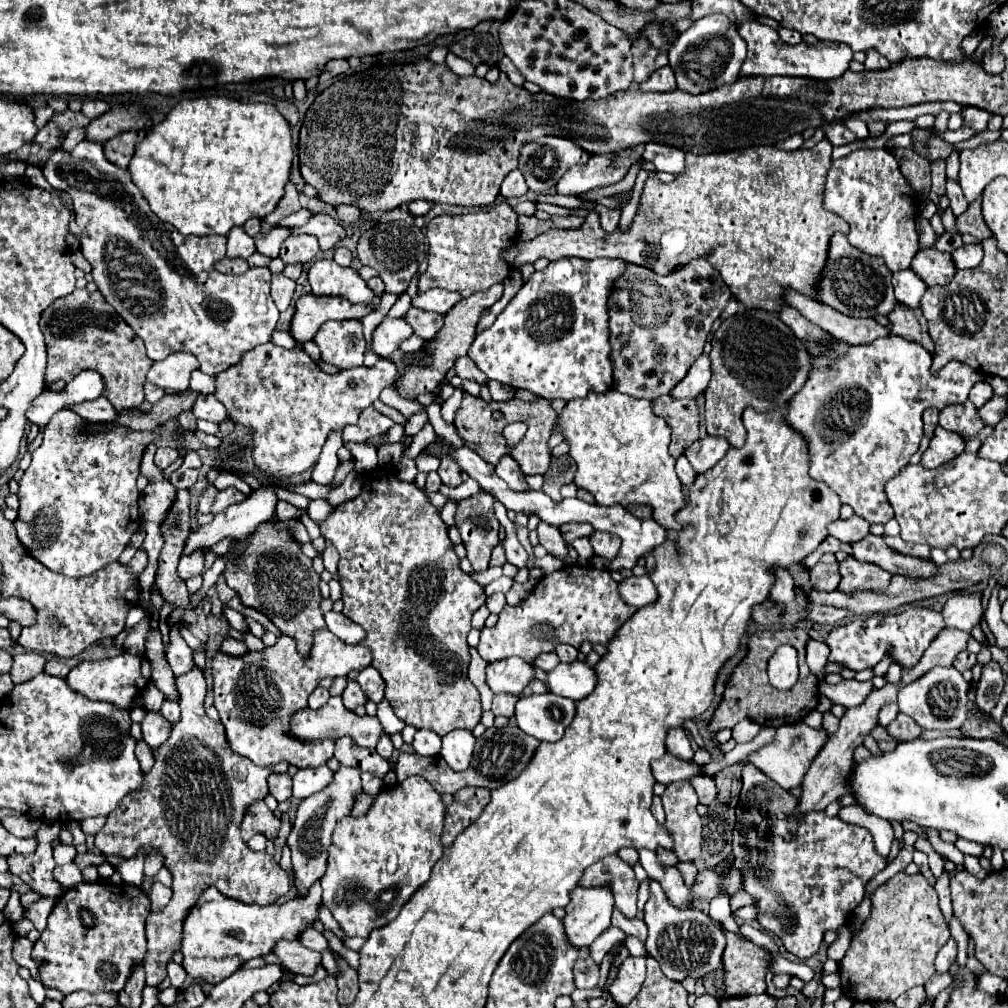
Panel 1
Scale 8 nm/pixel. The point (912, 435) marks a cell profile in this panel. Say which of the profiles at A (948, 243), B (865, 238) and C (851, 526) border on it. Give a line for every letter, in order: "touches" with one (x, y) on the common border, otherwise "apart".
A: apart
B: apart
C: touches (863, 518)

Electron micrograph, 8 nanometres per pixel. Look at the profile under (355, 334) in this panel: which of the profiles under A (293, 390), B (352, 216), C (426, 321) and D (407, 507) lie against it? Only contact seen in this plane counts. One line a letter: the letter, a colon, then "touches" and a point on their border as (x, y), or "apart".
A: touches (351, 367)
B: apart
C: apart
D: apart

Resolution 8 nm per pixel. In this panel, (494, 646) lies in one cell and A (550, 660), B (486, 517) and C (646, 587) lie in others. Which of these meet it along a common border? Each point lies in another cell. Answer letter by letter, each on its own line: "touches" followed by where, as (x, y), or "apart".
A: touches (542, 653)
B: apart
C: touches (624, 599)

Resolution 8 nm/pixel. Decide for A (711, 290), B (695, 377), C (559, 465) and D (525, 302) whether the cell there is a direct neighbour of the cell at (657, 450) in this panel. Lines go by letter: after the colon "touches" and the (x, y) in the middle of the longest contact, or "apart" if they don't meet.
A: touches (631, 395)
B: apart
C: touches (576, 466)
D: touches (587, 394)

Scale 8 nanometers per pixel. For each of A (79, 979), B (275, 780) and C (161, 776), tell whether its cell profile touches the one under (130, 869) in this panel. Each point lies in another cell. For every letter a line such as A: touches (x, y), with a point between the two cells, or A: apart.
A: touches (132, 884)
B: apart
C: touches (136, 853)

